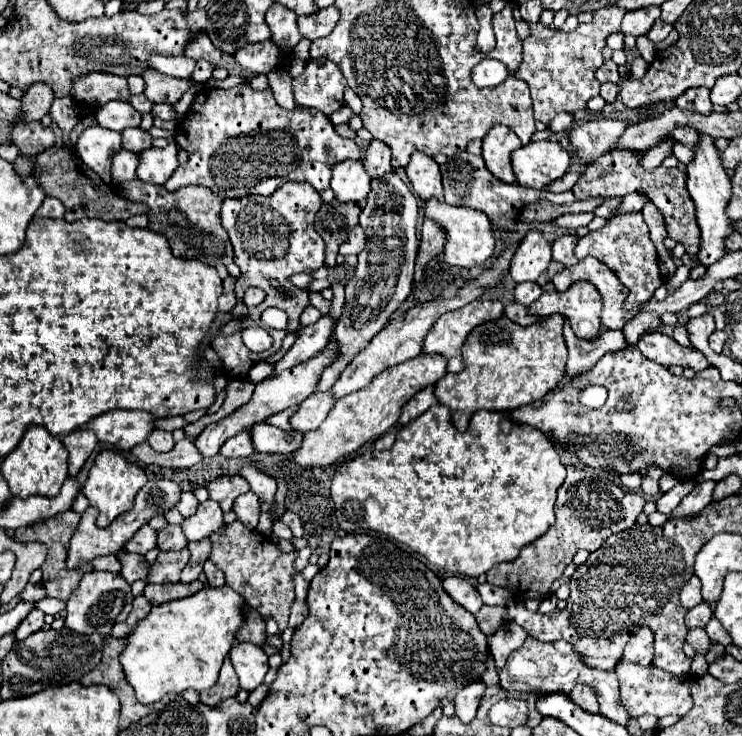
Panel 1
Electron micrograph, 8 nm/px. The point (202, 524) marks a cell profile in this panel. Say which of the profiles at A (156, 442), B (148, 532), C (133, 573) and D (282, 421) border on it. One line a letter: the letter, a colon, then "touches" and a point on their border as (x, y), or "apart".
A: apart
B: apart
C: apart
D: apart

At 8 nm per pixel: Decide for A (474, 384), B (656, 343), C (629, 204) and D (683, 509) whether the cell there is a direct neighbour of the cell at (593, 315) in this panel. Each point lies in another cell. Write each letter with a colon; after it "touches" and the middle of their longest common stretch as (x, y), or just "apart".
A: touches (553, 314)
B: apart
C: apart
D: apart

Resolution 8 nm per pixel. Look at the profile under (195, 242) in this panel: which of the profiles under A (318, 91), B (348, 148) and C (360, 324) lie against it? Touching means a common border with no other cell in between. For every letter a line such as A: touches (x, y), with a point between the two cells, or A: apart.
A: apart
B: touches (194, 185)
C: apart

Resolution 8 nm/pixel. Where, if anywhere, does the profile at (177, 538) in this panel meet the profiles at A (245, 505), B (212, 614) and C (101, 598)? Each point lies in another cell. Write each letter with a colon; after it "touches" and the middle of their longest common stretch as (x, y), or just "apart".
A: apart
B: apart
C: apart

